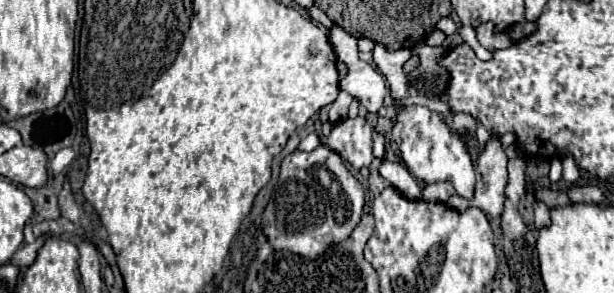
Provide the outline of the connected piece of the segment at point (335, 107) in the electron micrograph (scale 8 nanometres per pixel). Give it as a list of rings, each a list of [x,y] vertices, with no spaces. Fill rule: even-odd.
[[[341,91],[337,95],[337,99],[331,103],[331,111],[329,111],[329,121],[335,125],[339,121],[345,121],[348,118],[348,109],[353,101],[353,97]]]

